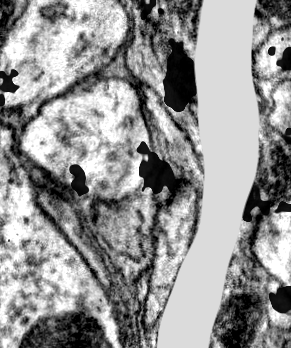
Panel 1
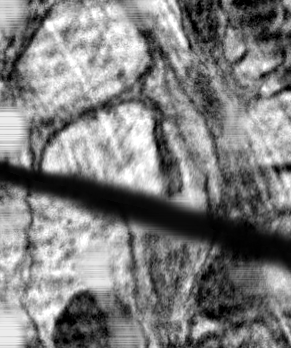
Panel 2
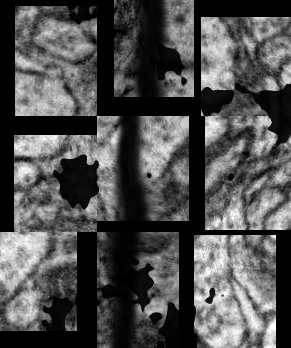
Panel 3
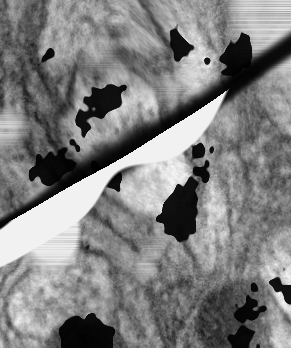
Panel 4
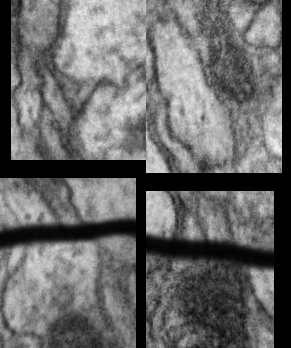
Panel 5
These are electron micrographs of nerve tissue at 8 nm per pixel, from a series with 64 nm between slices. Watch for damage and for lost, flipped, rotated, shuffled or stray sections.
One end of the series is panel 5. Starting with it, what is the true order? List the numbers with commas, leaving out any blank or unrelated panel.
5, 4, 3, 2, 1

